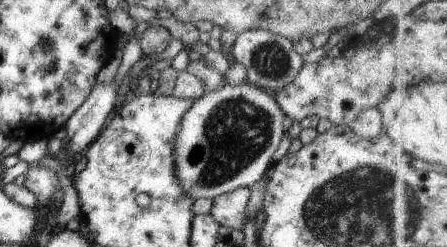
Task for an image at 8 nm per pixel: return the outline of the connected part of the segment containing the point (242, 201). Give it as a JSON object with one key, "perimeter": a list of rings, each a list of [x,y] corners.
{"perimeter":[[[252,186],[239,187],[215,197],[209,214],[220,226],[242,231],[247,222],[247,202],[253,190]]]}

